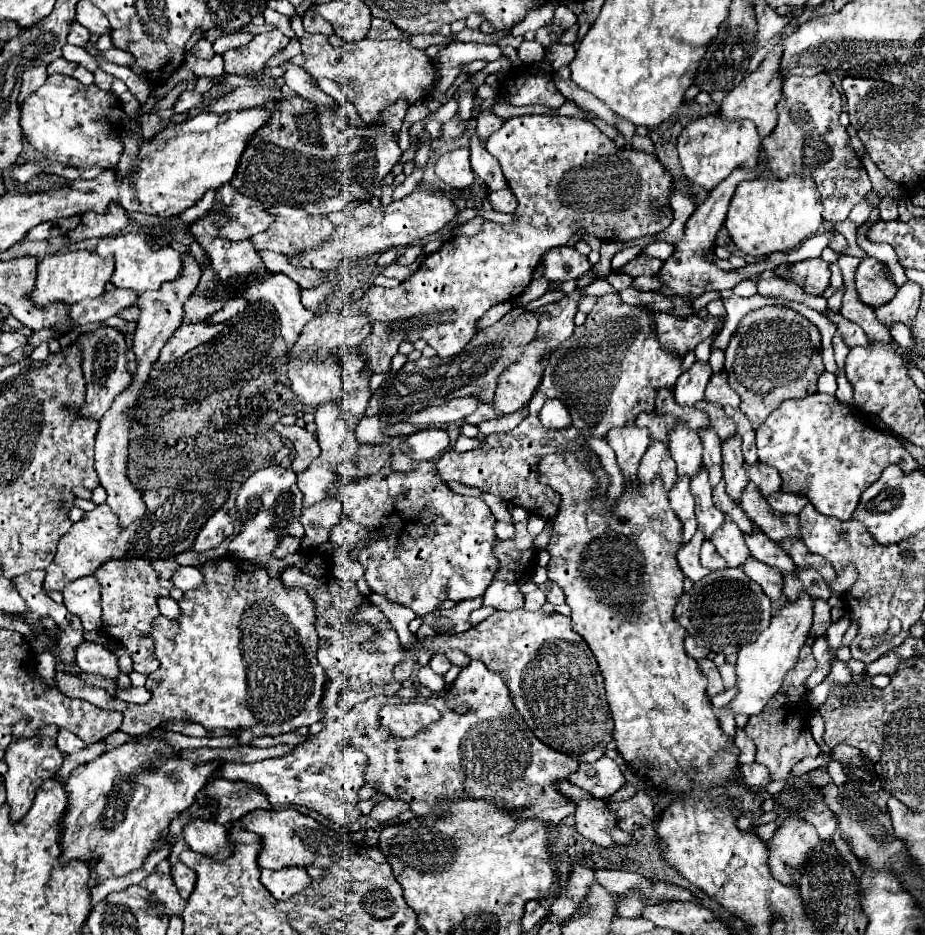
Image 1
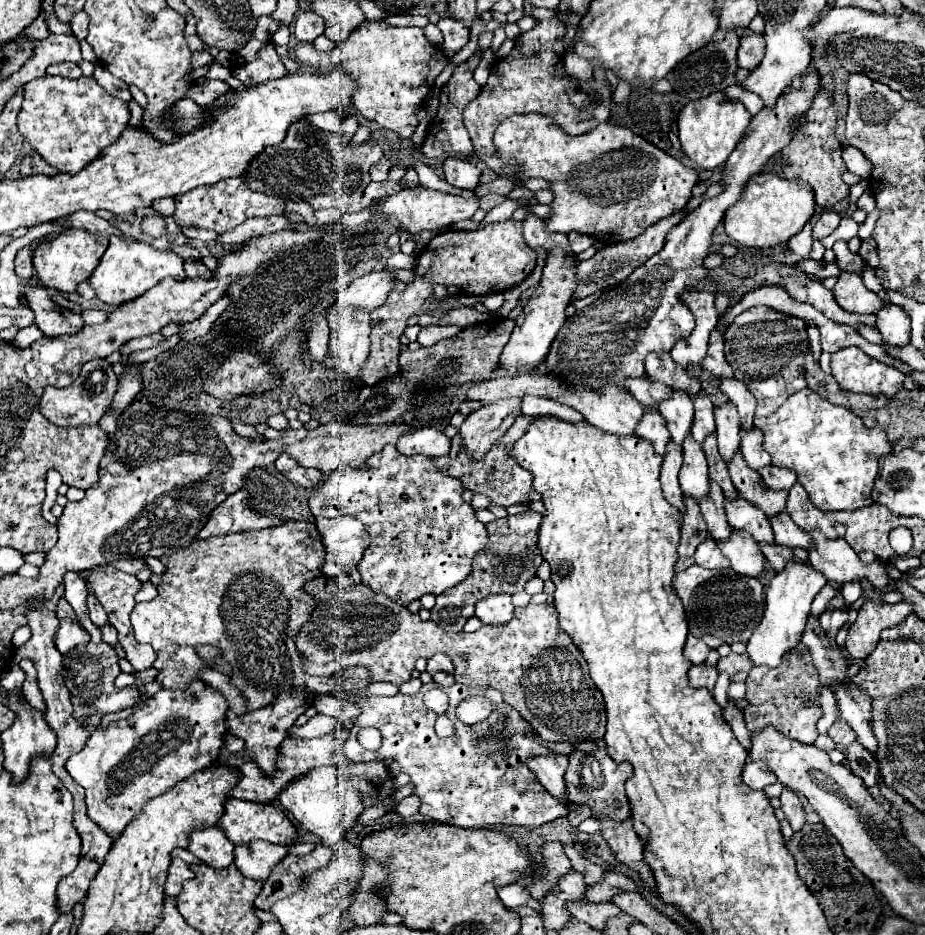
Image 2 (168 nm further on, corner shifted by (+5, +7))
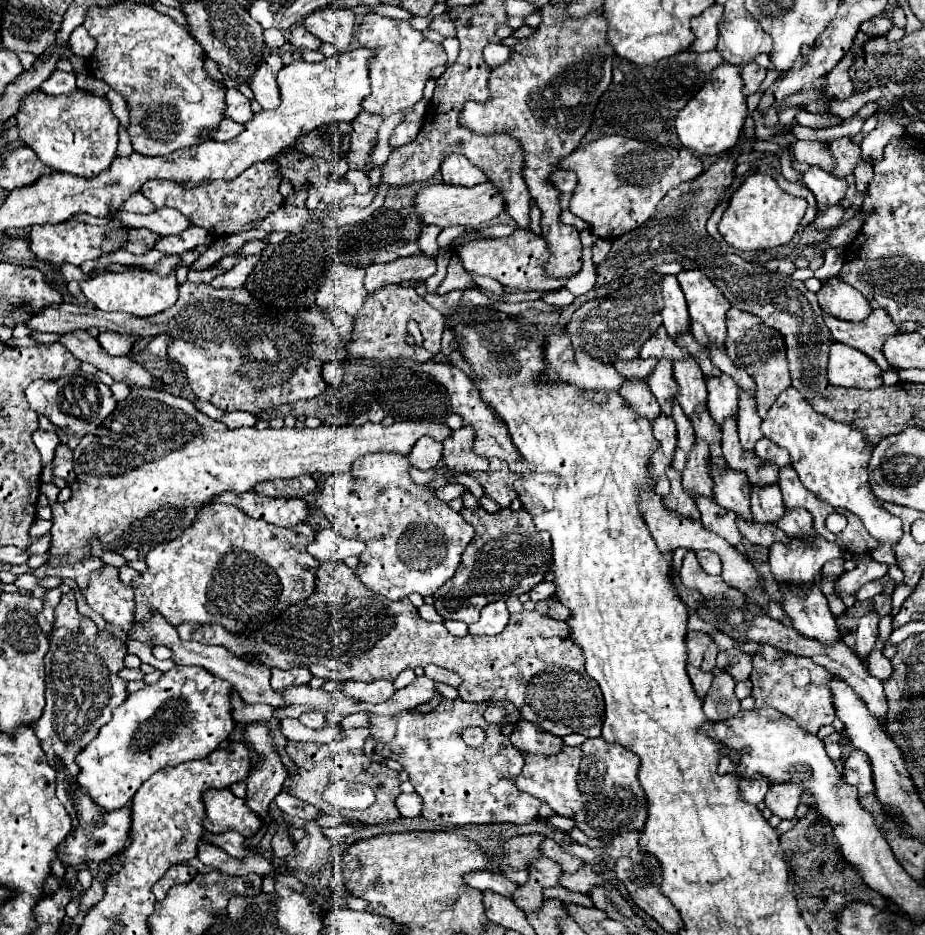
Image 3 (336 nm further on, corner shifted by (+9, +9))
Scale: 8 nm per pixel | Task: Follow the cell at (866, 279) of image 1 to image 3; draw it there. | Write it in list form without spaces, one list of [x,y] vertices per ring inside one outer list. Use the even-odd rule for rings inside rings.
[[[829,280],[827,284],[823,284],[823,288],[817,292],[817,298],[821,310],[839,320],[861,322],[871,312],[871,306],[869,302],[865,302],[863,294],[841,280]]]

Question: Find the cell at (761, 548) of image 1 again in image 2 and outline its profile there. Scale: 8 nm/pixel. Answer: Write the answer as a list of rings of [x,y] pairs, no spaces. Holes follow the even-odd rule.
[[[737,498],[735,502],[725,500],[725,514],[733,530],[751,534],[757,544],[775,544],[767,516],[759,508],[753,508],[753,504],[749,504],[747,500],[741,498]]]

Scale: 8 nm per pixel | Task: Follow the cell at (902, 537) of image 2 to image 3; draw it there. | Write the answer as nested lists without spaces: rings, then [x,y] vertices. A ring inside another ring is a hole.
[[[787,388],[777,396],[767,416],[763,418],[761,432],[777,446],[789,450],[791,466],[797,470],[807,490],[815,492],[821,500],[833,504],[835,508],[845,508],[863,520],[867,532],[879,540],[879,548],[871,552],[877,562],[887,566],[897,565],[893,544],[903,536],[903,526],[897,516],[883,508],[883,500],[875,498],[871,492],[867,464],[873,446],[863,442],[863,434],[859,434],[859,430],[853,430],[849,424],[823,418],[809,406],[809,402],[801,398],[801,394],[797,394],[797,390]]]

